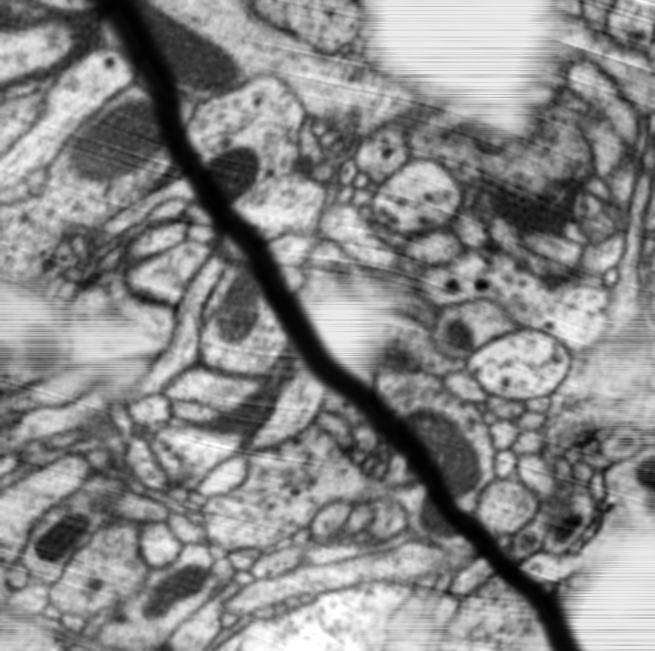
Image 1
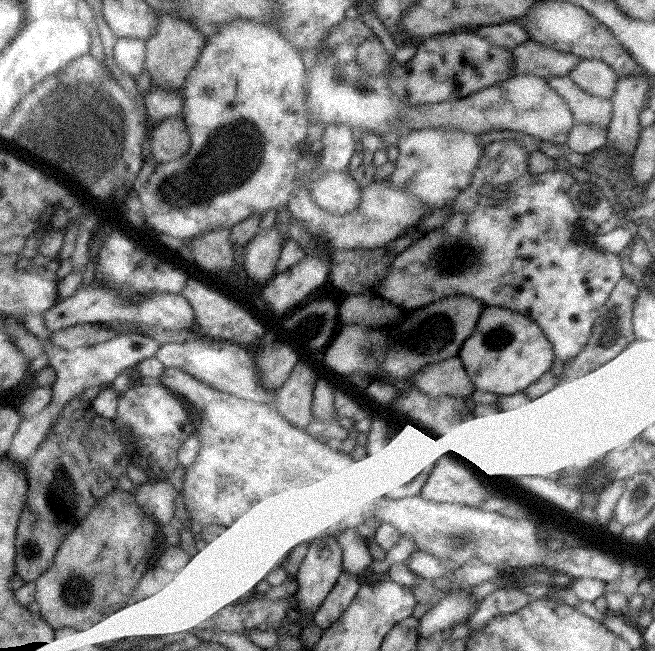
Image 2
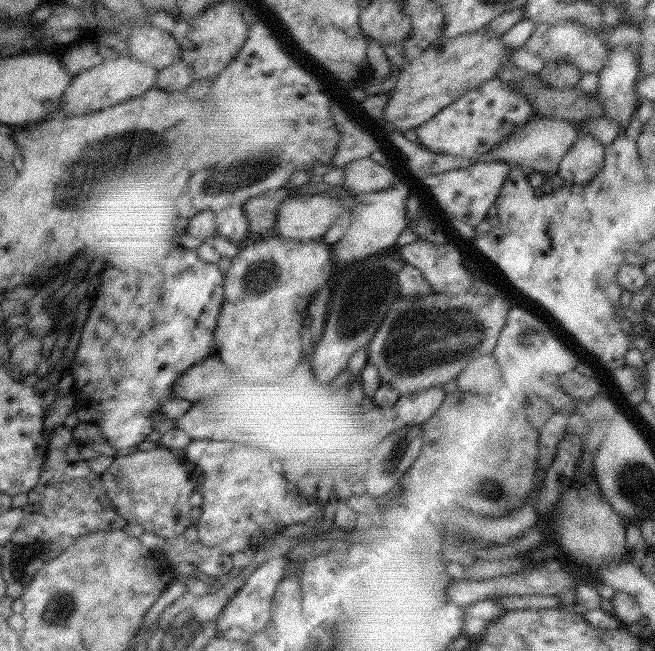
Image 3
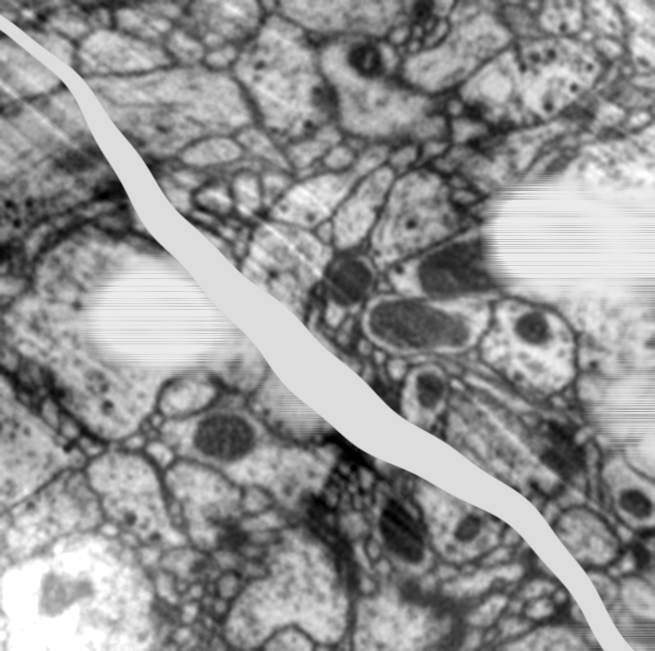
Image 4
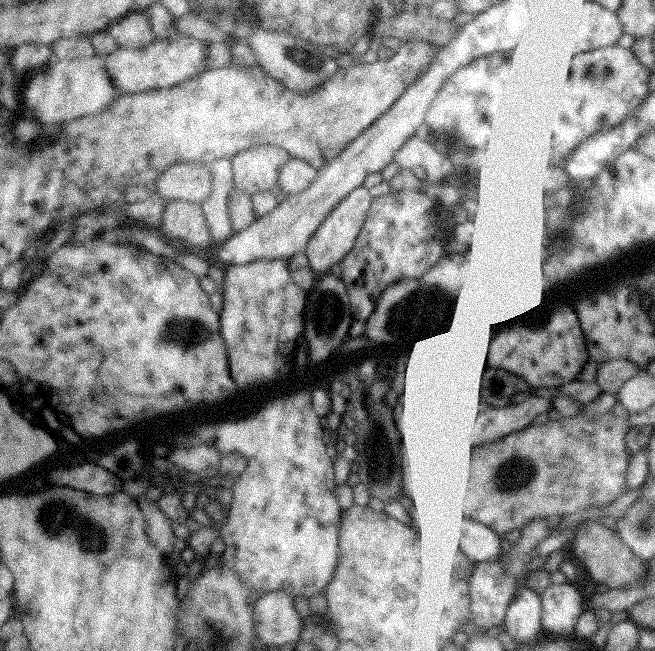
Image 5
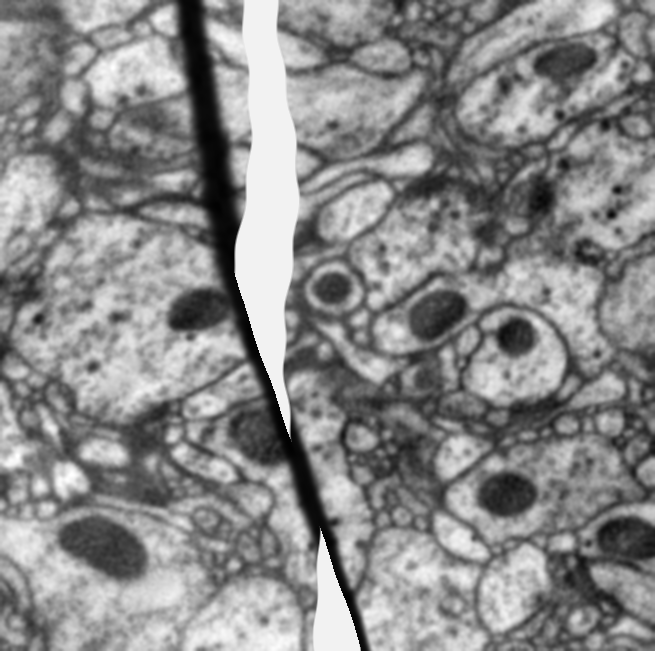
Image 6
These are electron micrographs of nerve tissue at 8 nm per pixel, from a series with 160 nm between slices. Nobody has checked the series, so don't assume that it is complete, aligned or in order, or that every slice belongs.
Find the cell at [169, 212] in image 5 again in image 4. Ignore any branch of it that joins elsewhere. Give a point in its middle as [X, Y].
[218, 199]

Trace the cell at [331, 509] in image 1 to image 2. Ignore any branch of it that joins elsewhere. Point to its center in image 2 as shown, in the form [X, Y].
[323, 569]

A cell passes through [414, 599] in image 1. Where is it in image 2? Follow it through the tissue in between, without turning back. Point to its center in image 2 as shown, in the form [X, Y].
[404, 639]

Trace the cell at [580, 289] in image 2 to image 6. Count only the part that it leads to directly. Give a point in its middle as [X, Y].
[610, 190]

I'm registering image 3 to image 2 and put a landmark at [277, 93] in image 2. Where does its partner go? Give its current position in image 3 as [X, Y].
[320, 111]

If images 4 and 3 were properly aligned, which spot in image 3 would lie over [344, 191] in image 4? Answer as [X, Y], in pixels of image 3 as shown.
[360, 187]

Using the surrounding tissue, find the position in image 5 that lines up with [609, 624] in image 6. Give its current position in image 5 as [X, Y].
[612, 614]

